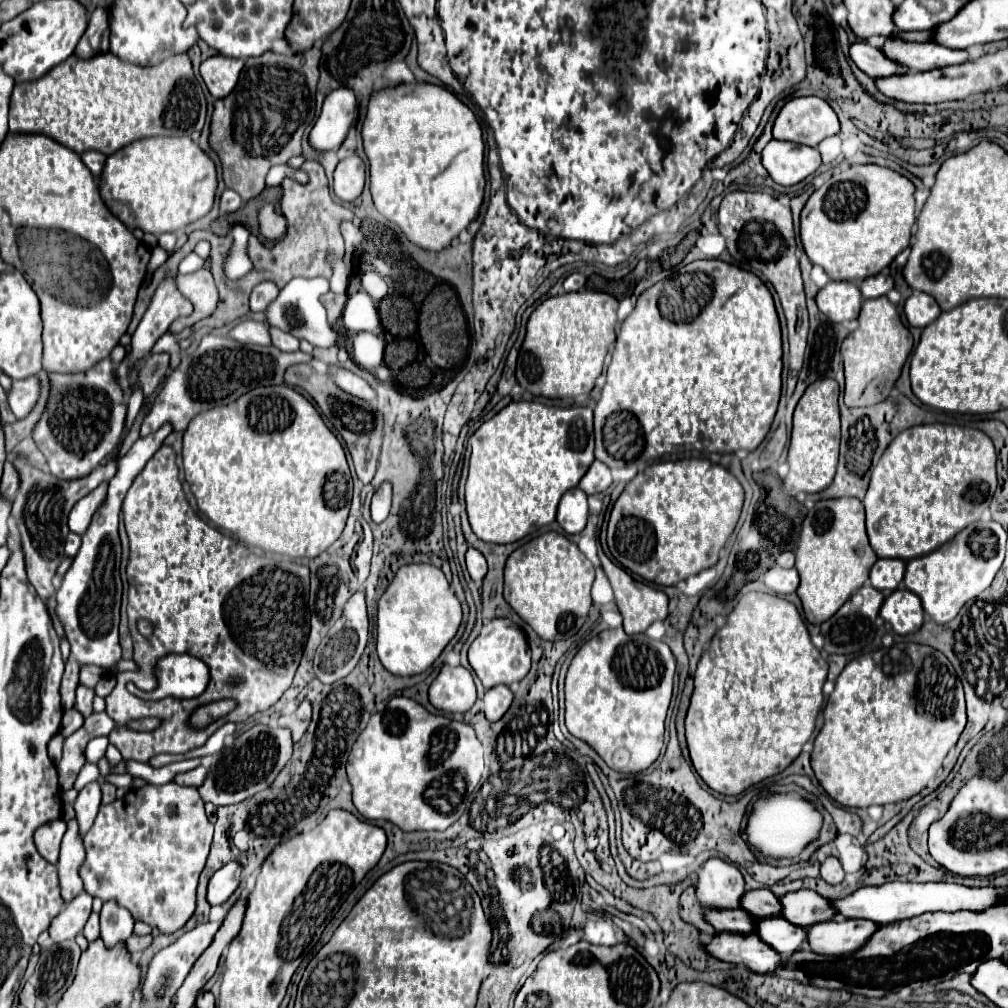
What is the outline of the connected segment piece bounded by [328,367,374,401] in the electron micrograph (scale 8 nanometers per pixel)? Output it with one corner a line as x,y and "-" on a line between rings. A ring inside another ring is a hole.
328,367
328,373
336,377
336,385
338,385
342,391
346,391
346,393
350,393
350,395
354,395
354,397
366,399
366,401
372,401
372,399
374,399
372,387
370,387
362,377
354,375
352,371
346,371
346,369
342,369
342,367

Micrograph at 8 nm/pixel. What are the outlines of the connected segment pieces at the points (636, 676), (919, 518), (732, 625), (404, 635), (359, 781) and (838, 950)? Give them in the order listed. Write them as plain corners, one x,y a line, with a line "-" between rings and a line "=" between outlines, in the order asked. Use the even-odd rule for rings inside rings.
608,629
592,637
572,659
566,673
566,727
586,741
610,769
618,773
640,773
660,755
664,745
664,721
674,689
676,659
670,647
646,635
626,635
622,629
=
916,425
902,431
872,471
864,497
866,531
878,557
912,559
950,541
988,509
996,491
992,439
972,427
=
762,591
746,593
728,615
726,625
714,635
694,677
694,695
686,715
686,741
694,769
704,783
716,793
740,795
762,779
784,771
800,755
802,745
816,727
826,675
828,663
812,645
794,603
=
428,563
400,567
378,601
378,657
392,675
424,673
452,641
462,623
462,605
444,573
=
392,697
384,713
376,713
354,743
346,771
352,783
352,799
366,819
386,819
402,831
444,831
454,825
476,799
484,773
484,747
472,725
454,721
442,713
430,713
408,697
=
830,919
814,923
808,929
808,945
820,955
848,955
860,949
866,939
878,929
866,919

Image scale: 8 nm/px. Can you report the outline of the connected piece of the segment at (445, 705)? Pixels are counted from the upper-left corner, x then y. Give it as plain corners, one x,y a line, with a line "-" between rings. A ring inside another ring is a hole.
444,665
430,685
430,703
438,711
448,713
464,713
468,711
476,701
476,685
468,669
462,665
450,667

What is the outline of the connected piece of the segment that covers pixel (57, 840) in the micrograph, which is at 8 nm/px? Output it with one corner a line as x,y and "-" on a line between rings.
64,819
44,823
34,833
34,843
36,843
38,853
52,865
58,863
58,851
60,851
60,843
62,843
64,833
66,833

